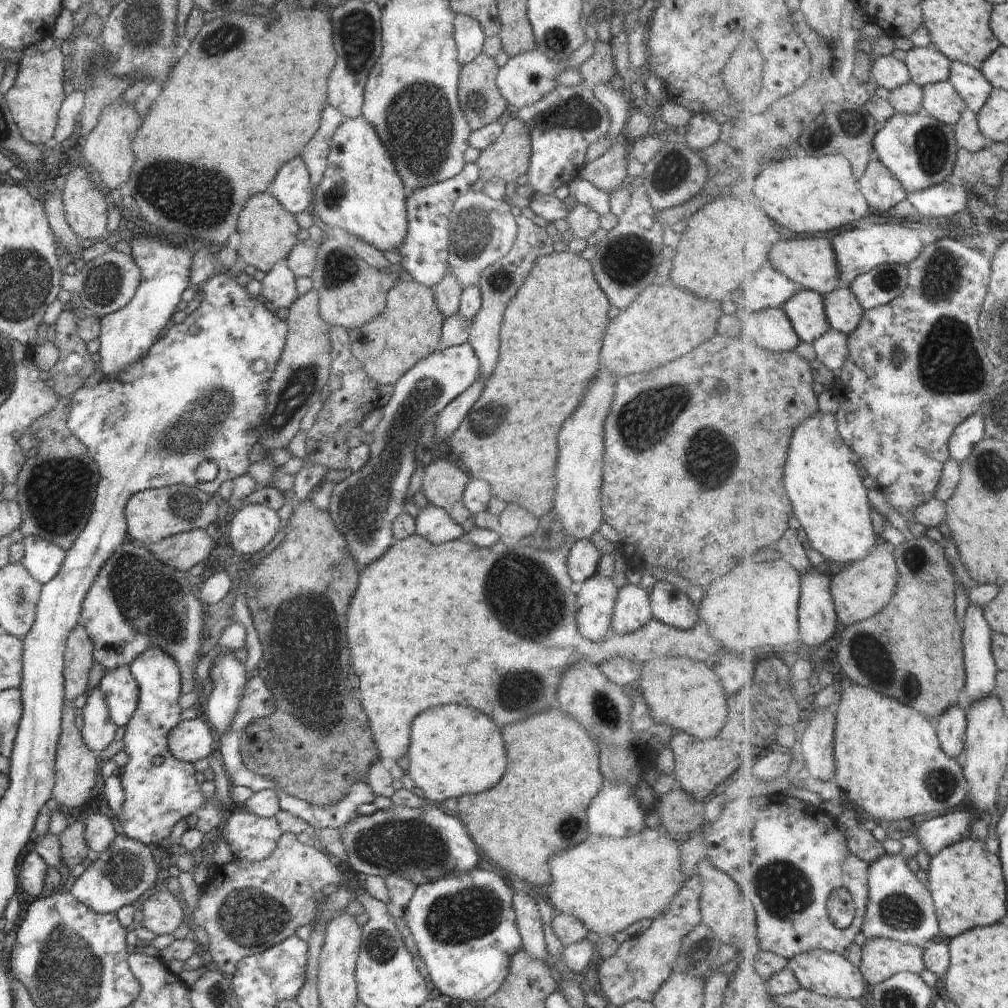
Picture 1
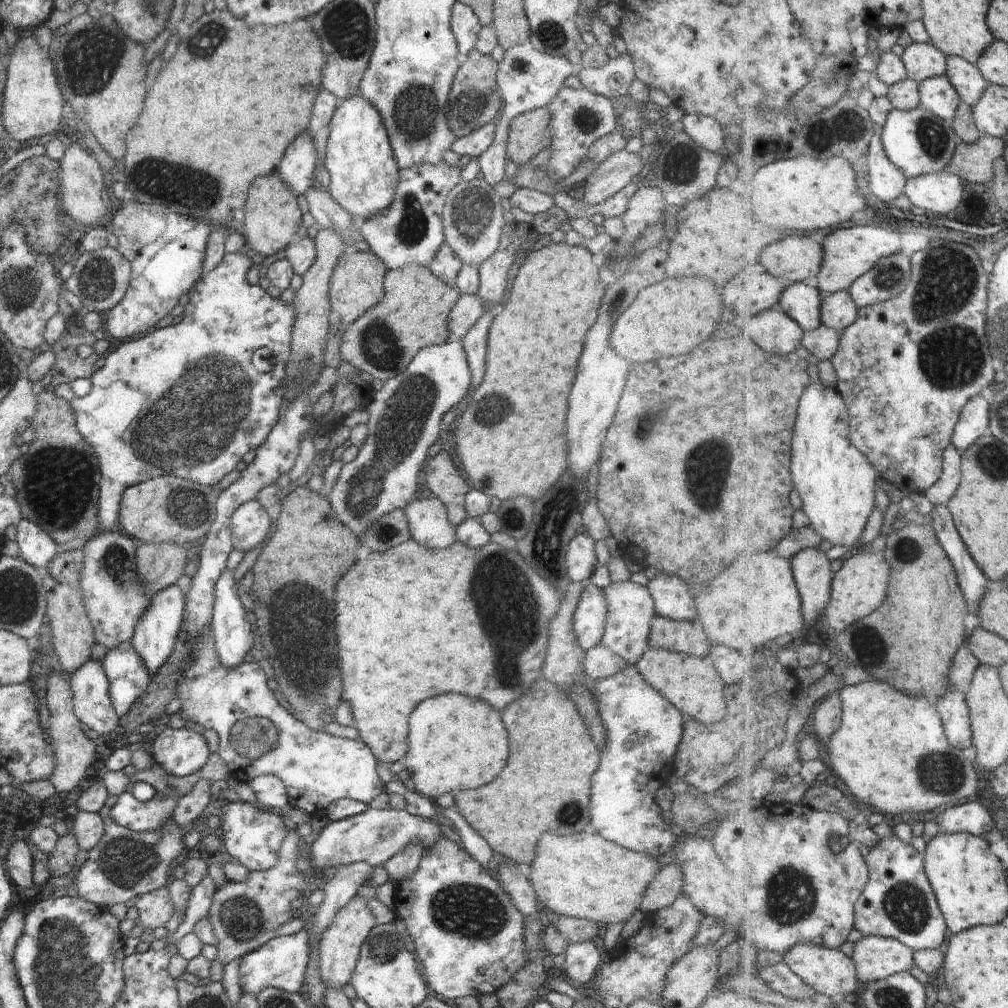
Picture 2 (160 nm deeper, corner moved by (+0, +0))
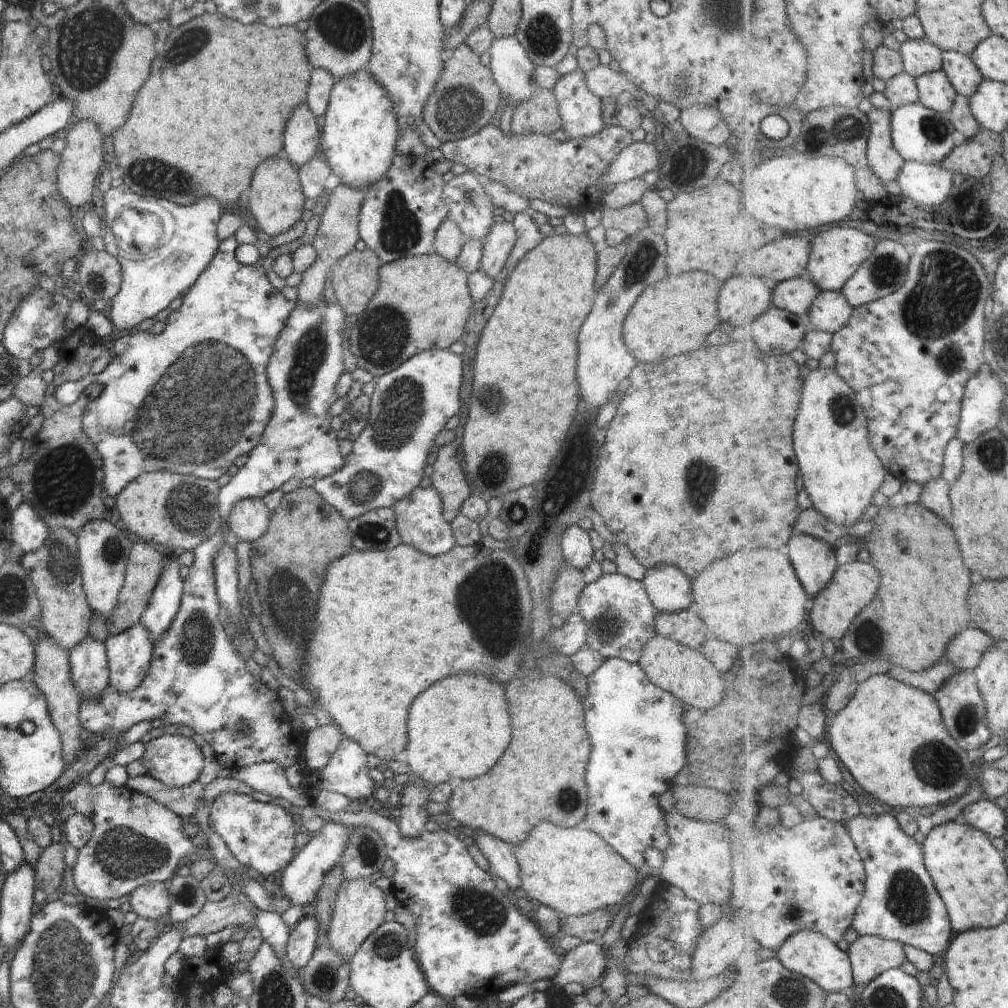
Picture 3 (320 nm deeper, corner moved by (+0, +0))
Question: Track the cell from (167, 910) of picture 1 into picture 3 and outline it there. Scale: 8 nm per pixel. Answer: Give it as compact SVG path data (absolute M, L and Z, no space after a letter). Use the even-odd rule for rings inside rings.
M168 882L139 886L130 893L129 903L138 917L154 919L157 922L169 911Z

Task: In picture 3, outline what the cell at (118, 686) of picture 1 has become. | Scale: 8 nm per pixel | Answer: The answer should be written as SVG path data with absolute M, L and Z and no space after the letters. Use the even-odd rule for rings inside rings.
M138 622L105 640L109 664L109 684L121 693L136 688L146 676L153 642L146 627Z

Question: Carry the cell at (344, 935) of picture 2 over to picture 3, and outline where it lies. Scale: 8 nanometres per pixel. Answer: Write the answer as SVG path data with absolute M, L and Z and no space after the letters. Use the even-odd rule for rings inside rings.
M366 878L344 880L340 886L326 938L327 944L343 959L350 960L351 956L374 930L385 923L386 893Z

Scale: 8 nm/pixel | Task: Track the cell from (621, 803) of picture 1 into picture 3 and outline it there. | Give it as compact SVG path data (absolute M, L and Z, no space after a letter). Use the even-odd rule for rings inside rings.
M619 658L606 659L588 677L587 691L581 705L586 730L592 740L592 752L586 770L588 810L580 826L599 834L616 854L623 856L636 870L642 870L646 866L646 848L656 848L665 854L670 844L666 812L661 809L659 798L672 788L675 776L687 765L687 728L682 718L683 704L676 696L656 686L639 663Z

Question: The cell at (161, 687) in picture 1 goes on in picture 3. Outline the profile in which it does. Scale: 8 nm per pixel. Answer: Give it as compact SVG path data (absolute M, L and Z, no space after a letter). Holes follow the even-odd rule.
M164 554L163 569L160 571L152 596L139 622L150 633L153 644L167 632L171 620L178 612L183 595L183 579L179 573L177 559Z

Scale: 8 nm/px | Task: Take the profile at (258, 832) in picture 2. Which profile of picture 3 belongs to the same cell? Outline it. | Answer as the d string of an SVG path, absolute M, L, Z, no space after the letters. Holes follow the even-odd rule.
M238 791L220 794L209 808L208 827L219 834L228 850L244 866L260 872L261 876L273 879L294 858L294 836L299 824L295 814L279 805L257 801Z

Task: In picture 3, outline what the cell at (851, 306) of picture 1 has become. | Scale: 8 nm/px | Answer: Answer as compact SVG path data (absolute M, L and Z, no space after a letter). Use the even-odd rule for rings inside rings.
M822 290L809 315L814 328L835 334L851 323L855 309L843 291Z

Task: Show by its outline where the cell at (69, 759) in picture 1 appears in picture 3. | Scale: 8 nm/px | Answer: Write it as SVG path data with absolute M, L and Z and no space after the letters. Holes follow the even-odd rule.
M39 632L33 647L35 648L34 674L32 674L33 683L42 691L44 695L50 718L54 726L58 729L61 736L61 745L63 750L63 761L65 768L68 763L75 759L79 752L80 730L82 730L79 721L79 703L80 698L75 684L72 682L71 668L68 653L63 646L60 646L47 633Z

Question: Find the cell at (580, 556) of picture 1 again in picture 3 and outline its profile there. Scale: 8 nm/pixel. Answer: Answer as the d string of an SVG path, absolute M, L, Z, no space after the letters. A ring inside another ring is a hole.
M577 525L567 526L559 541L564 560L568 561L574 568L582 571L590 564L595 550L591 545L588 531Z

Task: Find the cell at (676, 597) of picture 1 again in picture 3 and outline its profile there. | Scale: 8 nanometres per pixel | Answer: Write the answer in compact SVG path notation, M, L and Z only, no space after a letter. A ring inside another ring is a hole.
M659 564L645 569L641 583L657 611L675 613L692 604L690 578L675 566Z

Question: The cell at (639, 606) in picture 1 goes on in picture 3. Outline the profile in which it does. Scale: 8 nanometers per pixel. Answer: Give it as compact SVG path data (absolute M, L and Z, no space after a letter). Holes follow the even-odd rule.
M618 572L603 574L593 583L587 584L578 597L575 612L583 617L587 623L588 648L599 652L605 659L619 658L631 663L638 663L643 646L657 634L655 629L657 610L652 604L644 585Z

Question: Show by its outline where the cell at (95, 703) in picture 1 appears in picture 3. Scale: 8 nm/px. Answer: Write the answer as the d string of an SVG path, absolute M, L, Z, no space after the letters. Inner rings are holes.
M90 632L75 644L68 653L72 682L75 684L80 702L99 697L109 684L109 664L105 643L96 640Z

